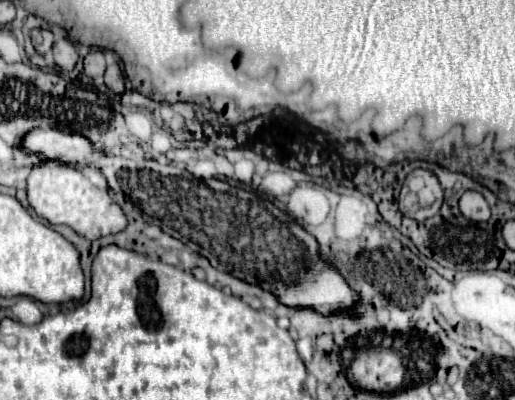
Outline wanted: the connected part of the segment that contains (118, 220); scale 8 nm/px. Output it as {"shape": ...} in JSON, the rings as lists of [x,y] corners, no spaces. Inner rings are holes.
{"shape":[[[42,163],[32,169],[28,177],[28,201],[34,207],[34,211],[40,217],[48,219],[52,225],[68,225],[78,235],[90,241],[112,233],[120,233],[128,225],[124,211],[118,203],[112,201],[112,197],[106,191],[92,185],[80,171],[58,163]]]}

